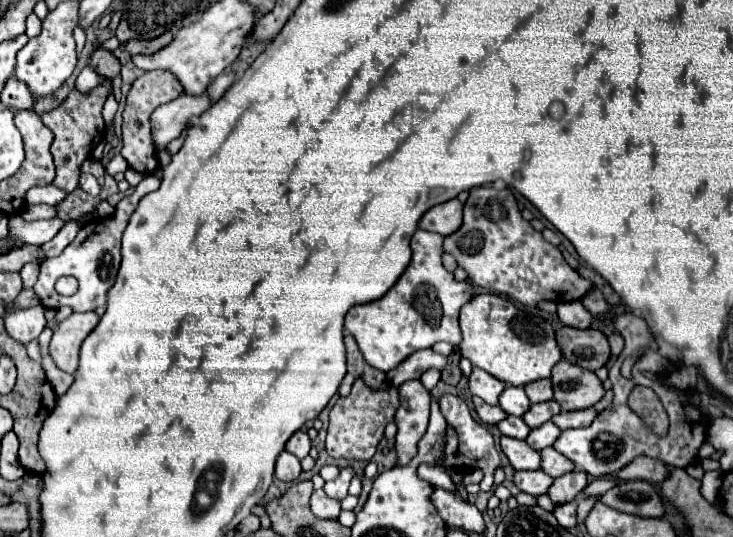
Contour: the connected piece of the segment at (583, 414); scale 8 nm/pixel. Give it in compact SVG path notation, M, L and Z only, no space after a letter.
M590 407L590 409L584 409L584 411L562 411L558 415L552 417L552 423L556 423L560 429L572 429L572 427L588 427L594 417L598 413Z

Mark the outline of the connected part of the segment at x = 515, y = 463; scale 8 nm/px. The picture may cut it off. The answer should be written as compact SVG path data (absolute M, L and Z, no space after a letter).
M502 437L500 439L502 451L508 457L510 465L516 471L530 471L530 469L540 469L540 453L532 451L532 447L528 447L526 441L520 439L510 439L510 437Z

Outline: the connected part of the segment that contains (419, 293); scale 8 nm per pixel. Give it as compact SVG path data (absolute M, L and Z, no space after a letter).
M418 229L412 237L412 261L408 269L402 273L402 277L396 281L396 285L378 301L366 303L366 305L356 305L348 311L344 327L352 333L356 339L366 363L378 371L392 371L396 369L406 357L410 357L414 351L432 347L438 341L448 341L450 345L460 343L460 325L458 325L458 311L460 307L474 297L474 287L468 281L456 281L454 273L446 271L442 265L442 253L444 253L444 237L438 233L422 231Z

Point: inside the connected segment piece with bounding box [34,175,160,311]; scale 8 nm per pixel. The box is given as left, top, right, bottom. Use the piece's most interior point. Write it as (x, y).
(93, 258)

